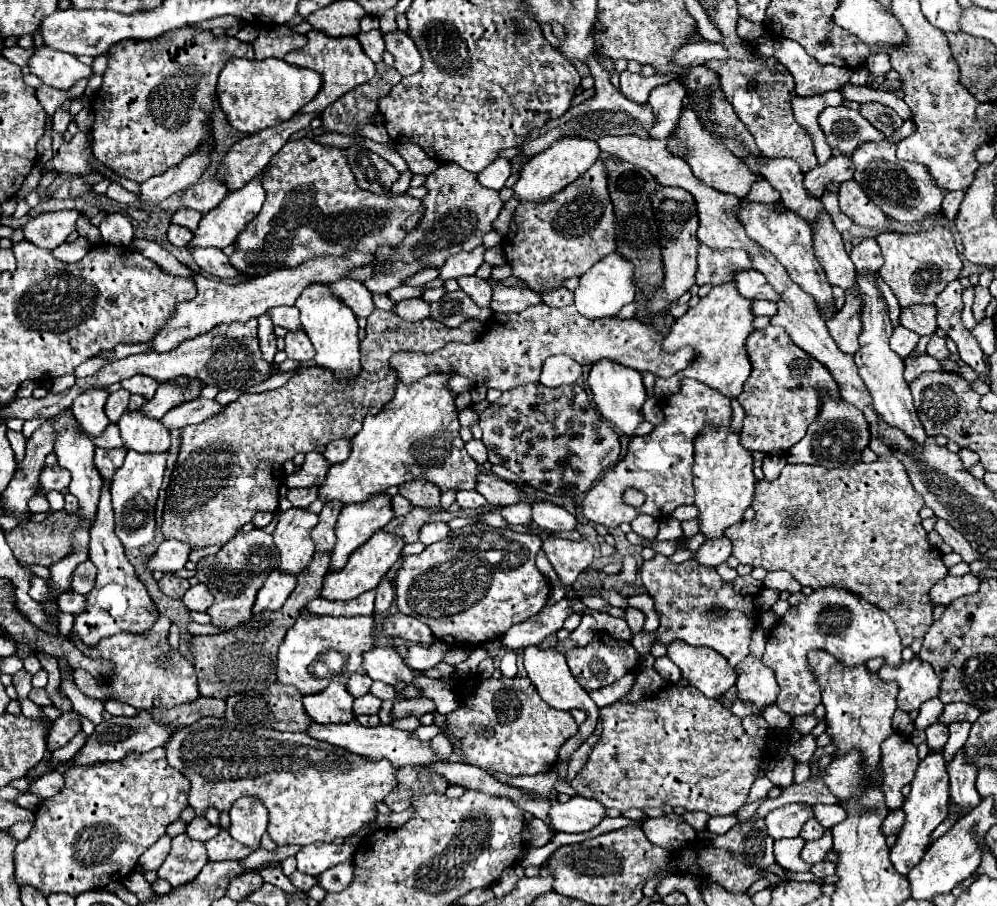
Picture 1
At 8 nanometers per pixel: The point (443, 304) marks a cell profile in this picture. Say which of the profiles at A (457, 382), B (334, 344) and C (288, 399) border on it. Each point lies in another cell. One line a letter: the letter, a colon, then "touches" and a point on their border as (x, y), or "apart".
A: apart
B: apart
C: touches (458, 325)

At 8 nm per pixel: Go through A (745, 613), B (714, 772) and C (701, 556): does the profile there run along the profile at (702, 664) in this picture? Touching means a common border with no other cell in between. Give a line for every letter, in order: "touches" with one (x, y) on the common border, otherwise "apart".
A: touches (704, 646)
B: touches (704, 693)
C: apart

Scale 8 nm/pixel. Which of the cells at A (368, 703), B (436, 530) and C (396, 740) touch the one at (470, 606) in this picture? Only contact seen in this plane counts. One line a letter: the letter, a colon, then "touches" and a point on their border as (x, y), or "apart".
A: apart
B: touches (439, 540)
C: apart

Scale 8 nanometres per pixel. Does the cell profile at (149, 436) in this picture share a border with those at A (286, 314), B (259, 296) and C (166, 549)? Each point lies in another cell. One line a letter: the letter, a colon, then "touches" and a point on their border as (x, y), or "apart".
A: apart
B: apart
C: apart

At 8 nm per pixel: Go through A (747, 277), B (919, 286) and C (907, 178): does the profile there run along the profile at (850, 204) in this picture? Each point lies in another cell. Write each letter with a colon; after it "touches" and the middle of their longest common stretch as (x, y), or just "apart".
A: apart
B: touches (887, 231)
C: touches (869, 198)

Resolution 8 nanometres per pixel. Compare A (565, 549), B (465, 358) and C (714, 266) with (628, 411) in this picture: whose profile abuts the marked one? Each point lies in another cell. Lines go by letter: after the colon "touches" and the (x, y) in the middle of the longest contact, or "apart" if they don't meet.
A: apart
B: touches (619, 363)
C: apart

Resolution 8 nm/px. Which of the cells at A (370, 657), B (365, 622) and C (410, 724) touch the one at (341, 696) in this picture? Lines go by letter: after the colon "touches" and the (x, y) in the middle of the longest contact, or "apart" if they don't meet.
A: apart
B: touches (325, 688)
C: apart

